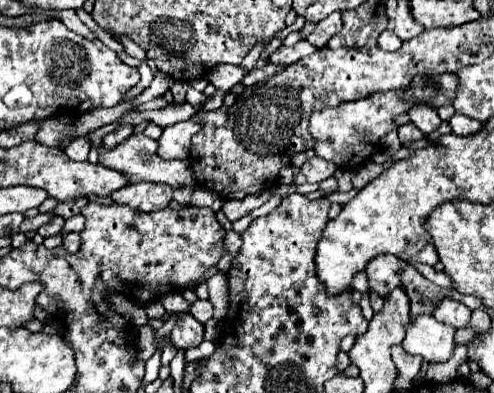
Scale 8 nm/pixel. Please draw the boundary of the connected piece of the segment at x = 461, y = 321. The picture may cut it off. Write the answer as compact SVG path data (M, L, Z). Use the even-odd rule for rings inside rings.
M445 297L445 299L441 299L441 303L437 303L433 317L441 323L447 323L447 325L453 325L455 329L459 329L459 327L465 327L469 323L471 309L459 301L451 299L451 297Z

